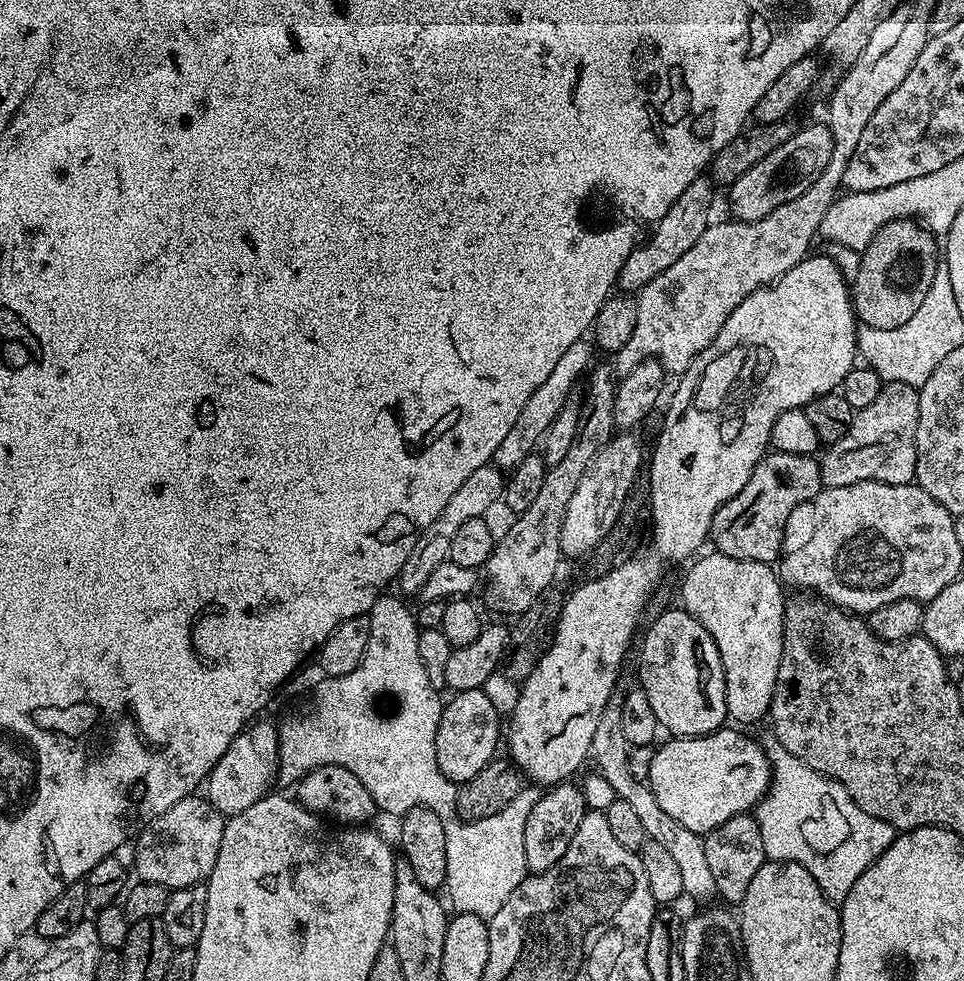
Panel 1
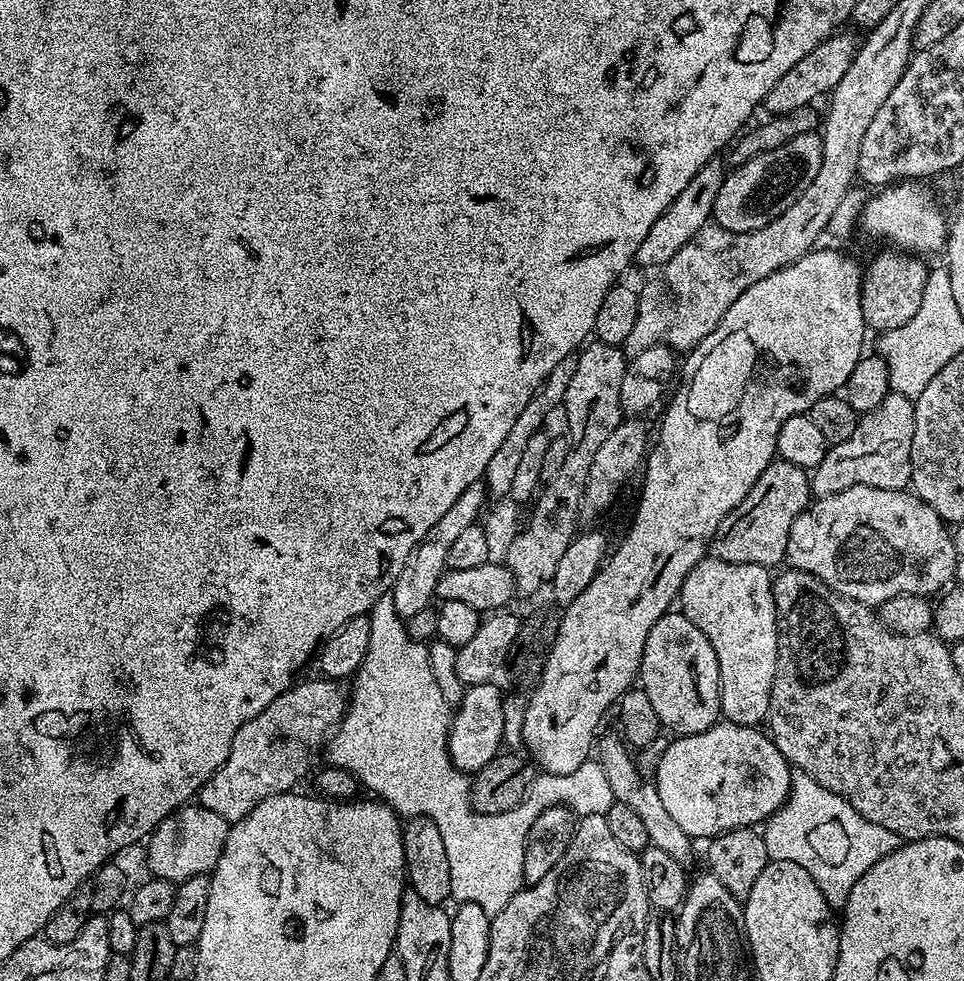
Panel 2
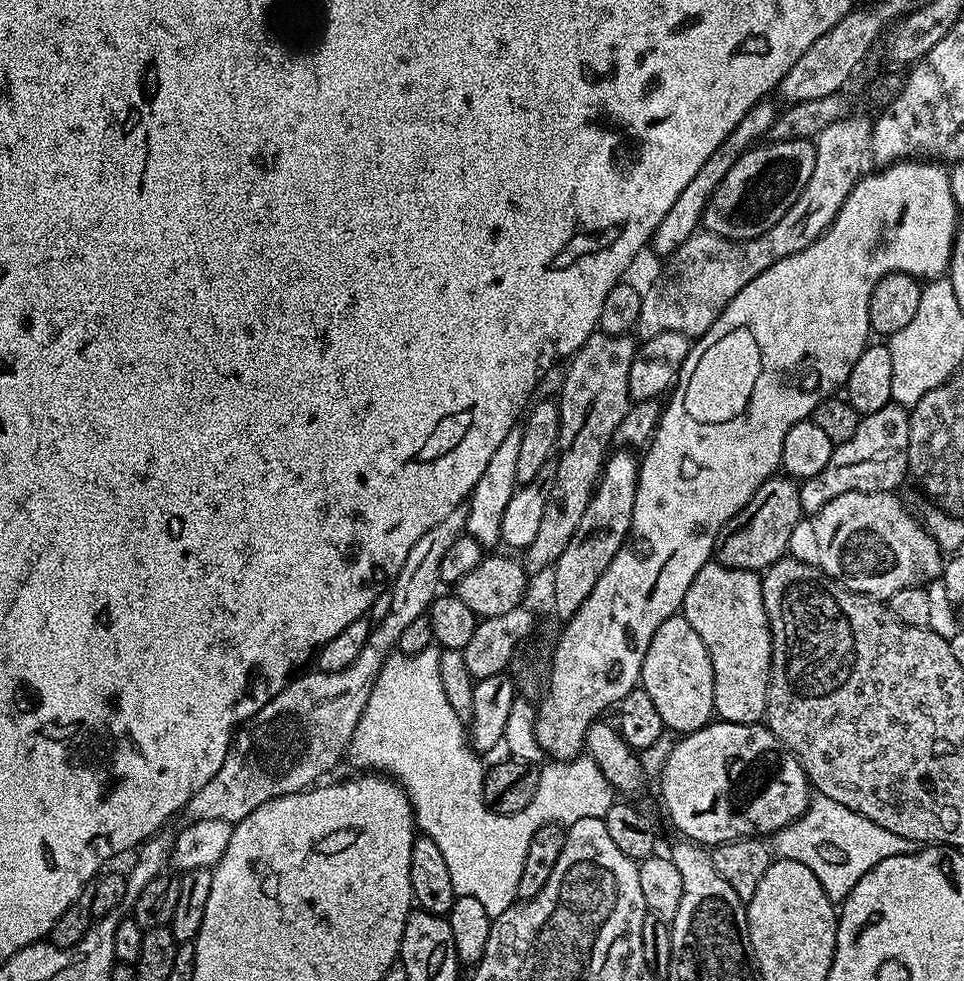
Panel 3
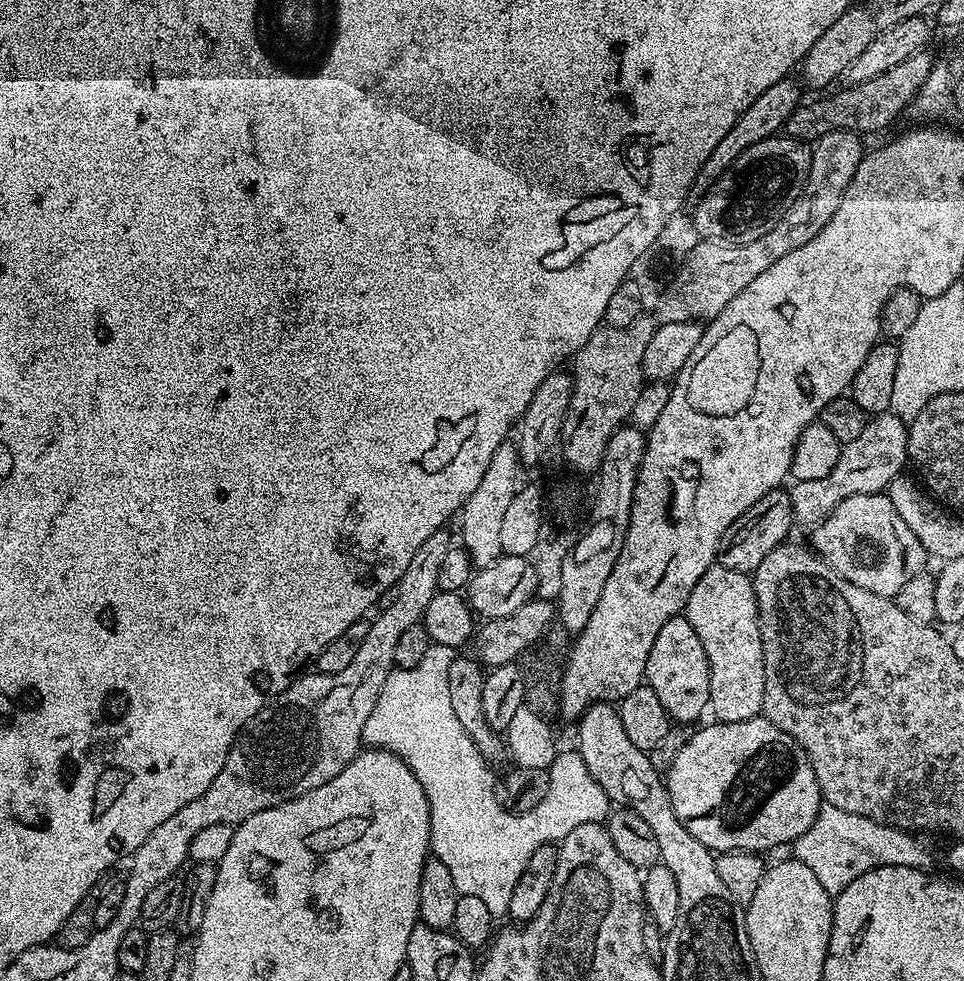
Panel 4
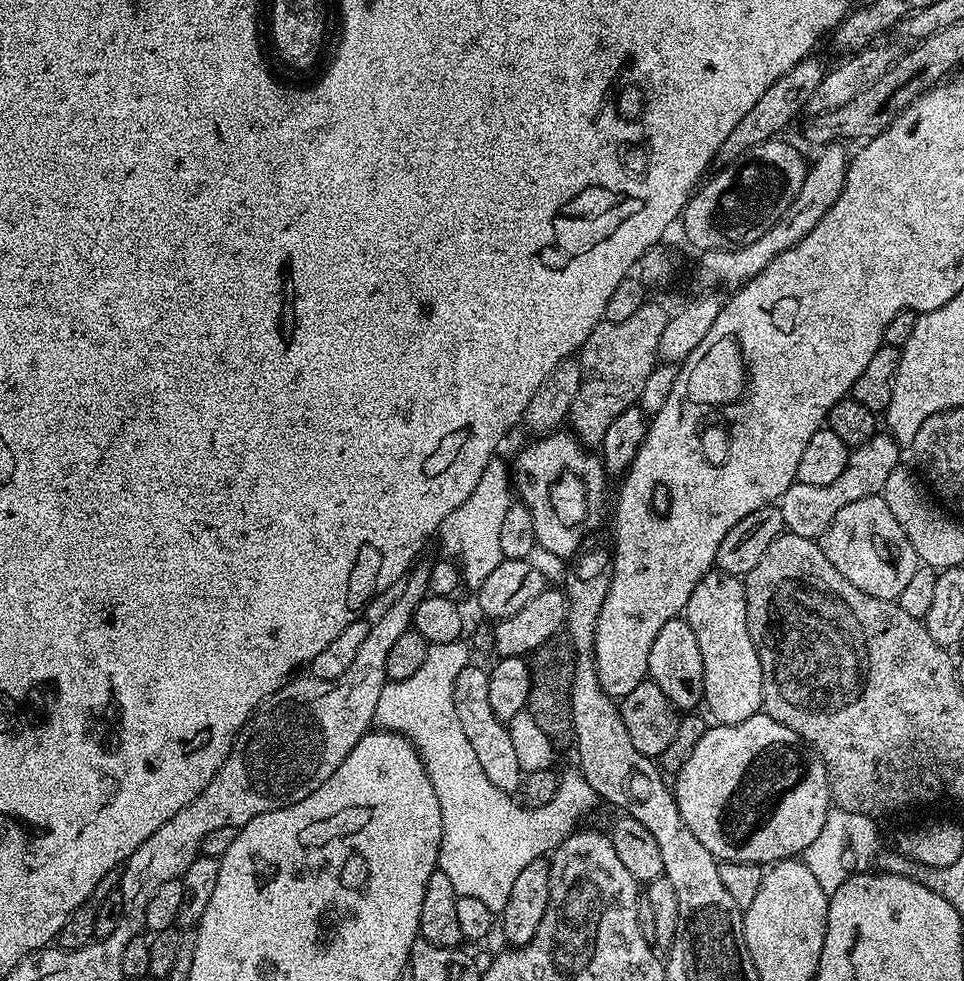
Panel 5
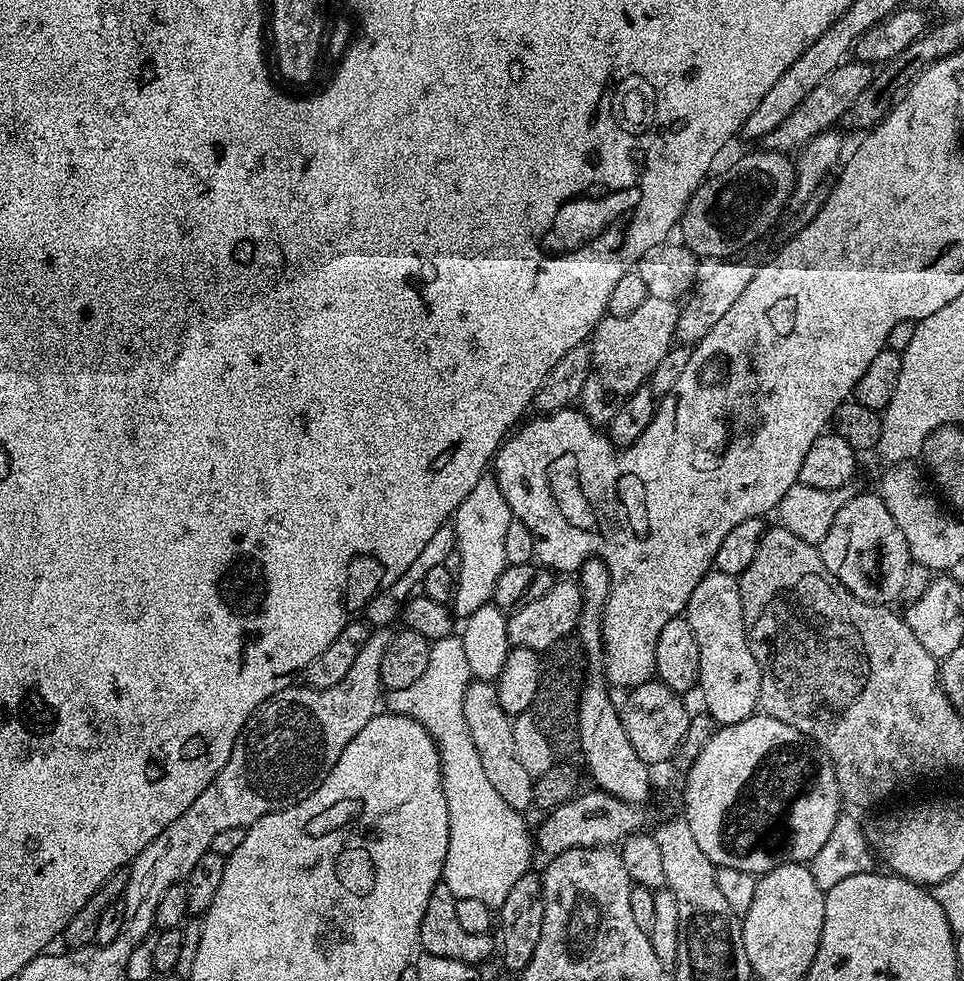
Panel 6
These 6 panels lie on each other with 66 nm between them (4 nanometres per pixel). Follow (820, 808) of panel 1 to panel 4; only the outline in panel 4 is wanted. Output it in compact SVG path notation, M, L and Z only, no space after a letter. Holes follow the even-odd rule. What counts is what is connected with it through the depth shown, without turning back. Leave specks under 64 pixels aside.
M821 807L818 818L806 830L806 834L794 841L791 845L791 855L802 861L814 875L826 894L835 898L854 878L862 878L875 868L882 866L910 866L911 868L924 868L924 852L915 835L904 832L901 828L891 828L885 824L874 822L870 818L862 818L858 814L850 814L846 810Z

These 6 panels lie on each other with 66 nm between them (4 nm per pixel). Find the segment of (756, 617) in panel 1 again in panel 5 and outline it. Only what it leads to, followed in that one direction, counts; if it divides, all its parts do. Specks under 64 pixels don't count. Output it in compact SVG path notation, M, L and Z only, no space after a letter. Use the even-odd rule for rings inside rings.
M719 570L707 572L698 582L698 586L694 586L694 594L690 594L690 602L684 607L683 615L687 619L690 630L694 630L694 638L698 638L698 650L702 650L702 670L704 671L702 704L705 709L708 707L707 715L716 724L737 724L746 722L746 718L757 715L764 703L762 662L756 643L752 641L752 631L748 625L743 579Z

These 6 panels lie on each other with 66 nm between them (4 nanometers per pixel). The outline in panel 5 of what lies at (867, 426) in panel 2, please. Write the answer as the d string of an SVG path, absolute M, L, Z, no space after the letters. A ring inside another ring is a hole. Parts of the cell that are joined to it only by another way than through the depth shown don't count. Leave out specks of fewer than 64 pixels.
M877 434L865 444L859 444L857 448L849 451L846 470L842 470L842 474L838 474L838 478L830 482L830 486L791 484L786 494L782 494L778 501L785 529L811 540L823 537L830 522L834 522L834 514L838 514L842 506L858 502L858 498L881 495L886 486L886 478L890 477L890 472L901 463L900 452L902 452L901 445L897 444L891 434Z

